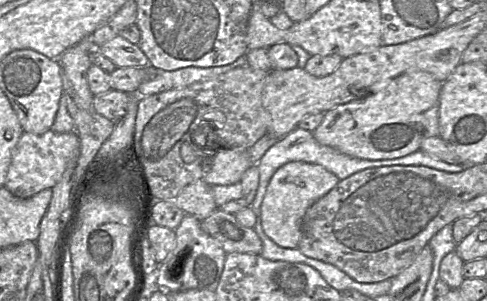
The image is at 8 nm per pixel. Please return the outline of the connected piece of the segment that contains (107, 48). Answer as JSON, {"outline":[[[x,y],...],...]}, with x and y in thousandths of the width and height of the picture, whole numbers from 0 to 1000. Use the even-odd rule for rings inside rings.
{"outline":[[[246,113],[195,163],[201,163],[240,223],[298,223],[308,216],[306,196],[285,150],[265,140]]]}

